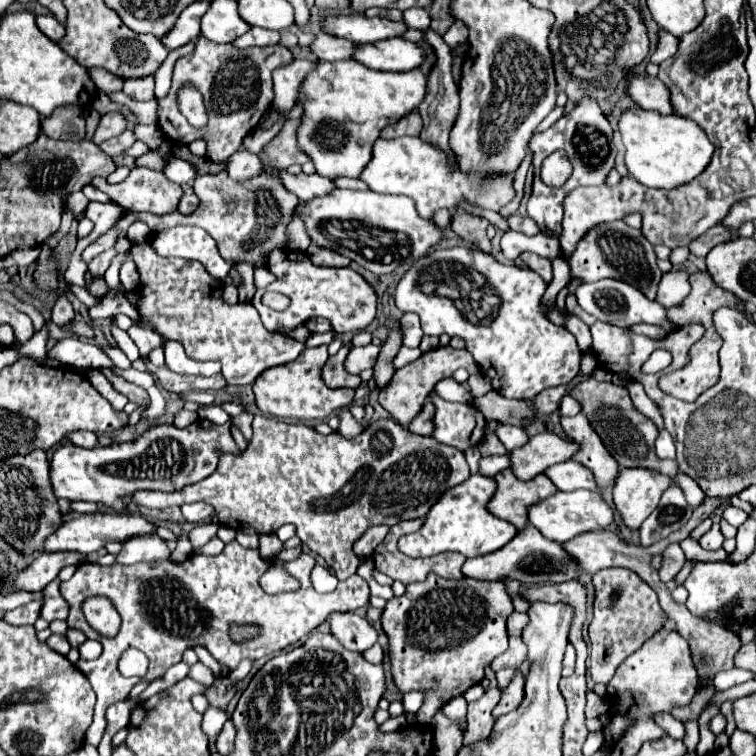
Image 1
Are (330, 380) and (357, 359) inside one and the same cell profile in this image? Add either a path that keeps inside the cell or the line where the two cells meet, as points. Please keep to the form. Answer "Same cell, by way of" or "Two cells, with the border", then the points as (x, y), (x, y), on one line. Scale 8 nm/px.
Two cells, with the border (350, 349), (349, 354), (346, 356), (346, 361), (344, 362), (344, 368), (347, 370), (347, 373), (350, 373), (351, 375), (360, 375)

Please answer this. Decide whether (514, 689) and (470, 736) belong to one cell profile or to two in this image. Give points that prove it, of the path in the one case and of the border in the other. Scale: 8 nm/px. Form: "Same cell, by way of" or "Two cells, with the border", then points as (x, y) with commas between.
Two cells, with the border (496, 718), (493, 715), (493, 709), (498, 705), (500, 699), (500, 690)

